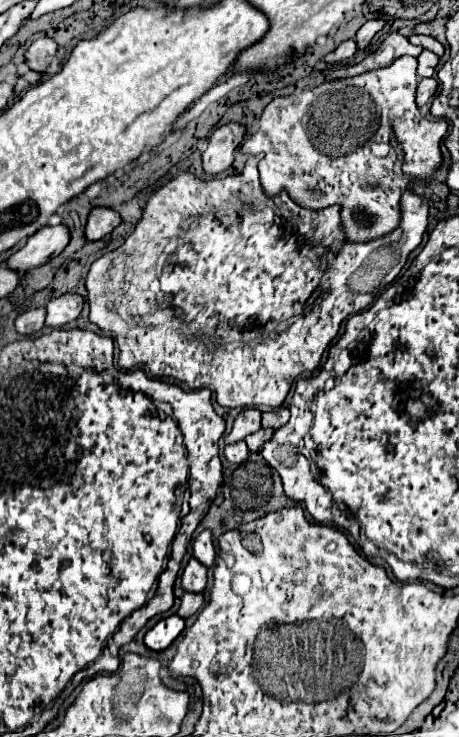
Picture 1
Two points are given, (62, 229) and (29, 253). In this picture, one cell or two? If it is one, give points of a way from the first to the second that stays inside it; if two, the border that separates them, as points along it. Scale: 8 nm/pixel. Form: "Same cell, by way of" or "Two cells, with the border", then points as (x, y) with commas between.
Same cell, by way of (31, 256)

